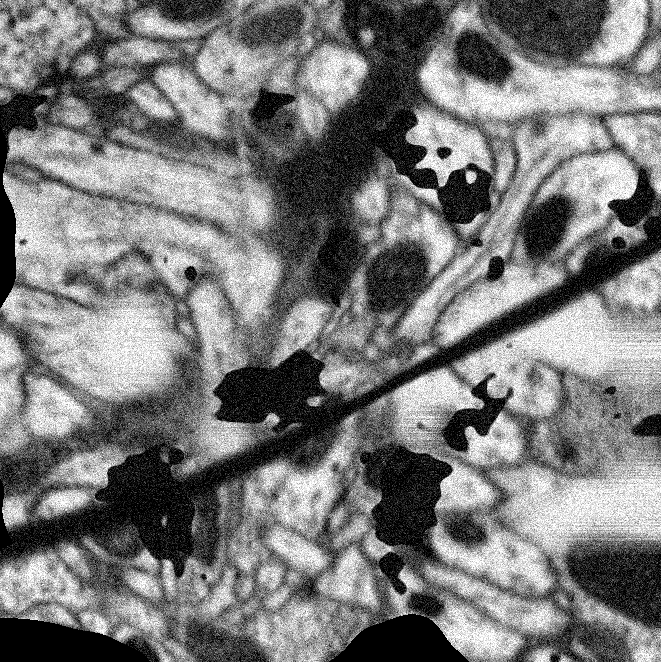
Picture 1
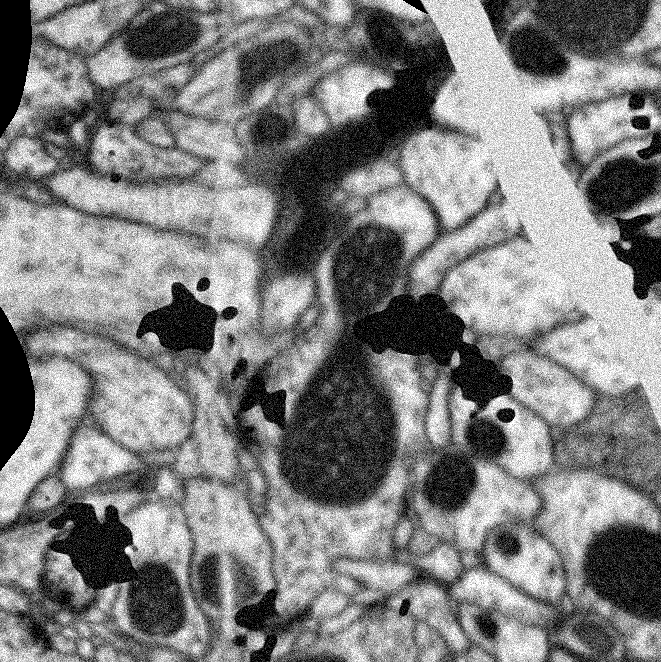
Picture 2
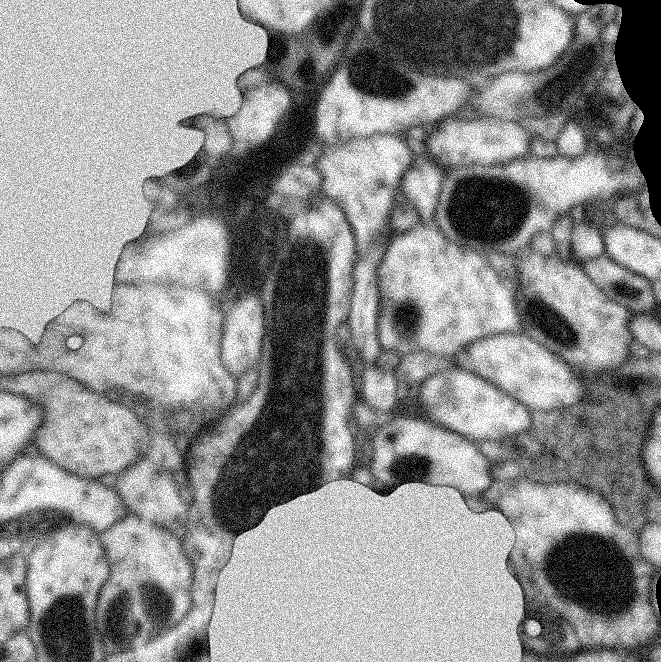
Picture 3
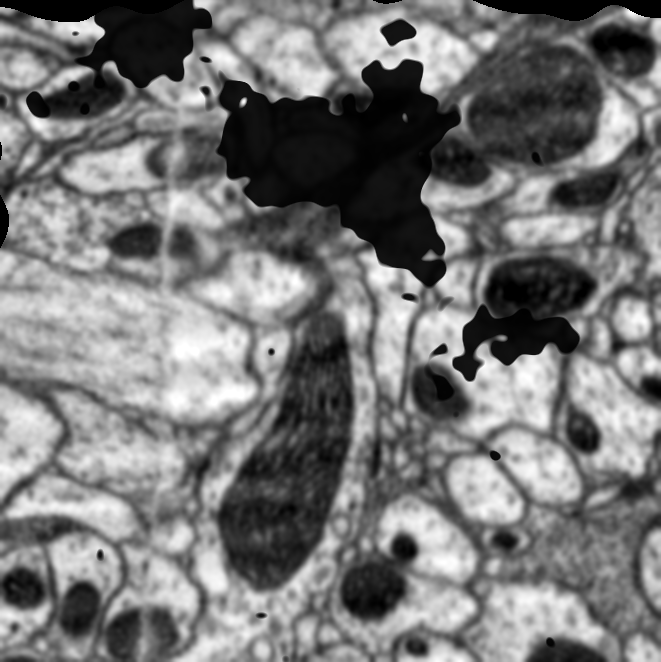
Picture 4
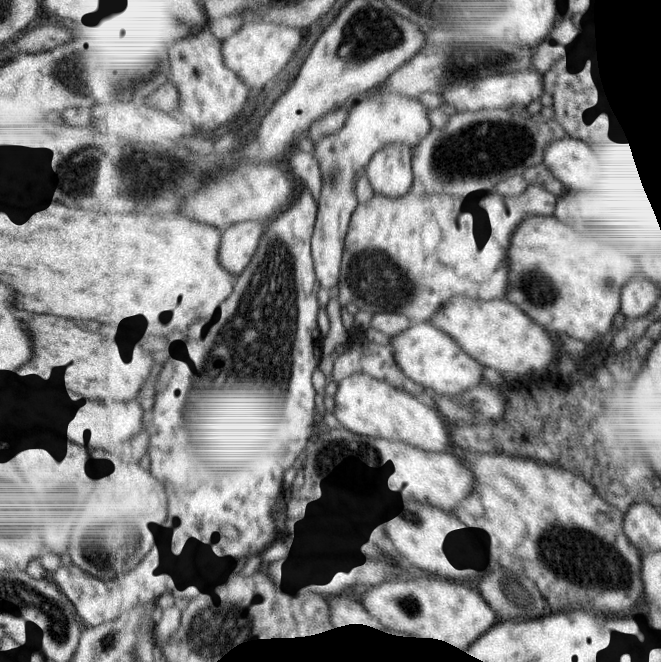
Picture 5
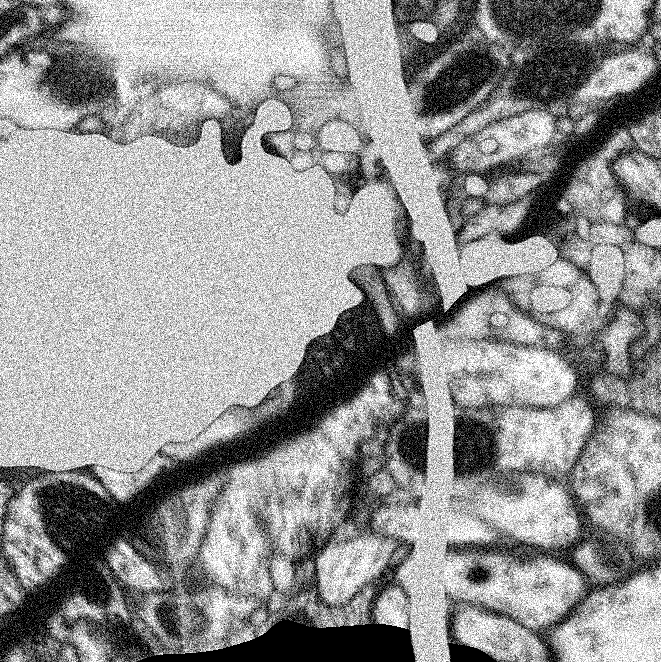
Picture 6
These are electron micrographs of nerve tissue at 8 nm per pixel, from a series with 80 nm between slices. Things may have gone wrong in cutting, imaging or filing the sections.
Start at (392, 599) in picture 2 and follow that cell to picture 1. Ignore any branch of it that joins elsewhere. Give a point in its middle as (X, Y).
(349, 579)

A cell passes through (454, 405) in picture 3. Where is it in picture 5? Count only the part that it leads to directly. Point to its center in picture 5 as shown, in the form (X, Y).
(428, 356)

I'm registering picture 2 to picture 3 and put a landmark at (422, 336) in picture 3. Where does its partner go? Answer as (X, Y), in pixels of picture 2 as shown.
(513, 324)

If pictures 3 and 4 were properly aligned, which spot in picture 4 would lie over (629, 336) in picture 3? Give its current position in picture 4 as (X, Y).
(639, 439)

